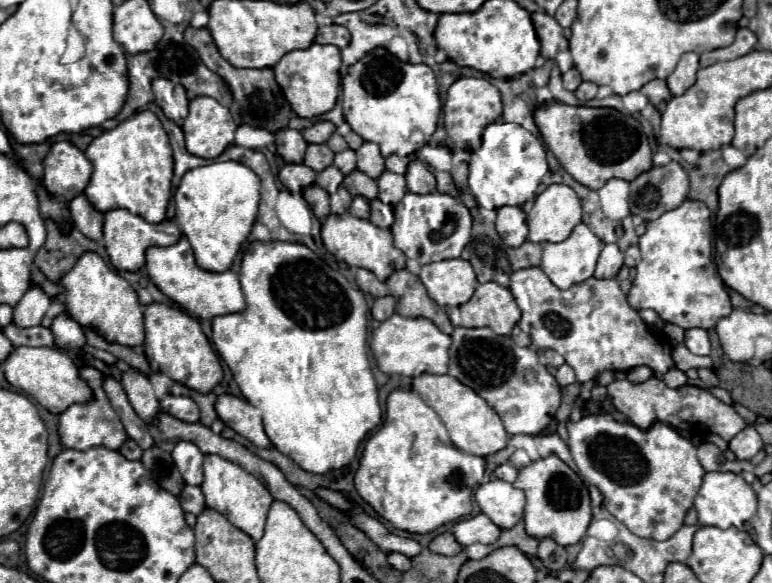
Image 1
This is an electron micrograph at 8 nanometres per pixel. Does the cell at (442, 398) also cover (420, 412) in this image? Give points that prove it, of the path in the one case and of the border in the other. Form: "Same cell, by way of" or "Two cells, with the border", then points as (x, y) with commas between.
Two cells, with the border (409, 388), (418, 393), (422, 397), (422, 401), (436, 412), (436, 415), (440, 417), (442, 423), (446, 426), (452, 443), (462, 451)

